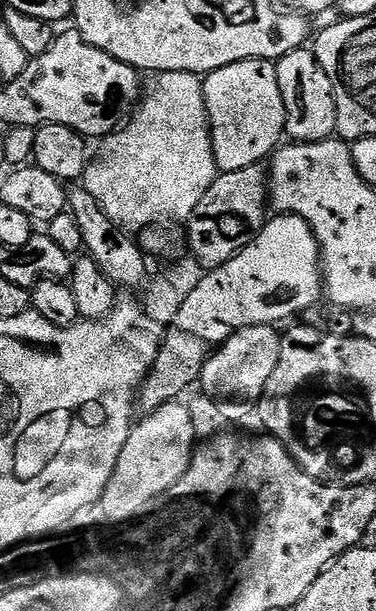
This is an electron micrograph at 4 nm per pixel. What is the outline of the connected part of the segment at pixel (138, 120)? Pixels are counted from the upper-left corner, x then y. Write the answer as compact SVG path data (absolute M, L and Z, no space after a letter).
M185 71L160 73L152 81L155 82L151 90L142 94L130 116L102 138L99 161L92 160L81 178L82 188L87 189L97 203L101 203L110 217L135 231L154 223L163 223L159 221L166 217L190 217L193 207L201 203L205 191L209 191L221 172L211 142L211 125L207 122L203 81L196 74Z

